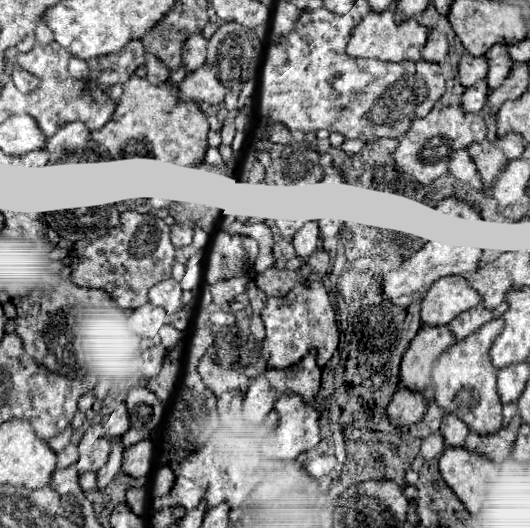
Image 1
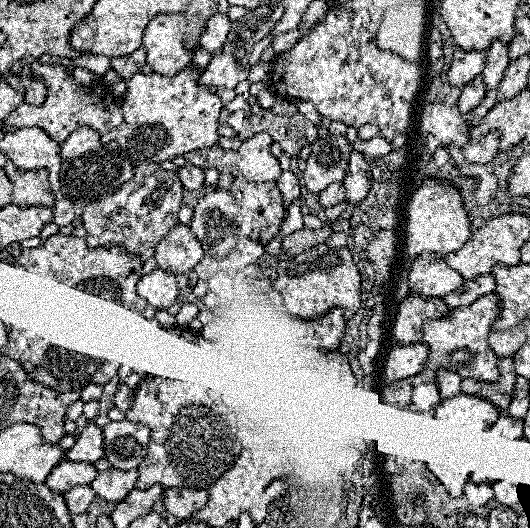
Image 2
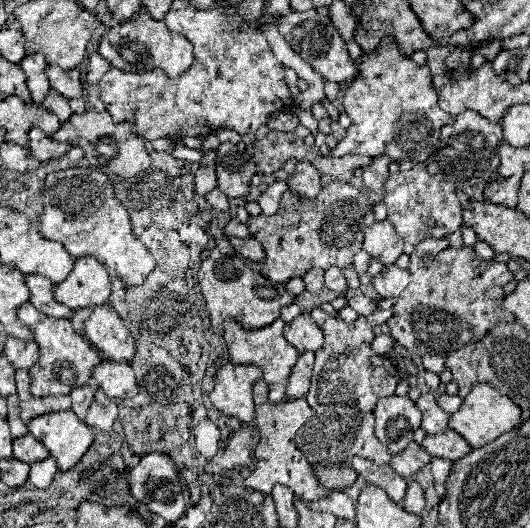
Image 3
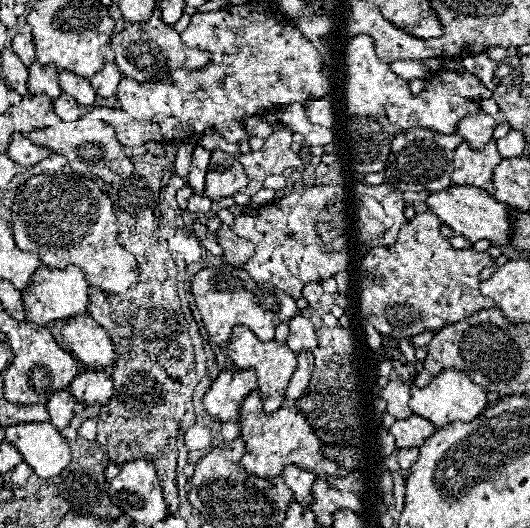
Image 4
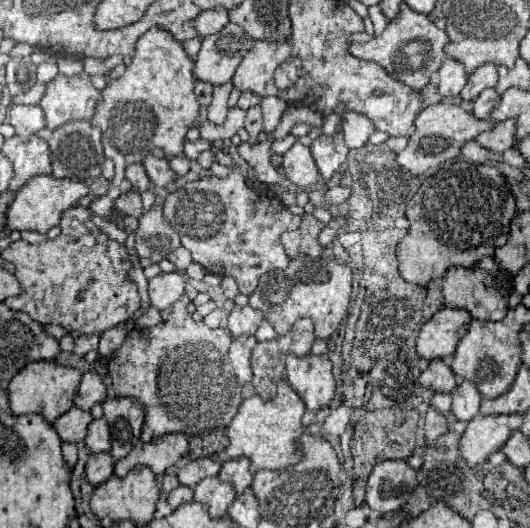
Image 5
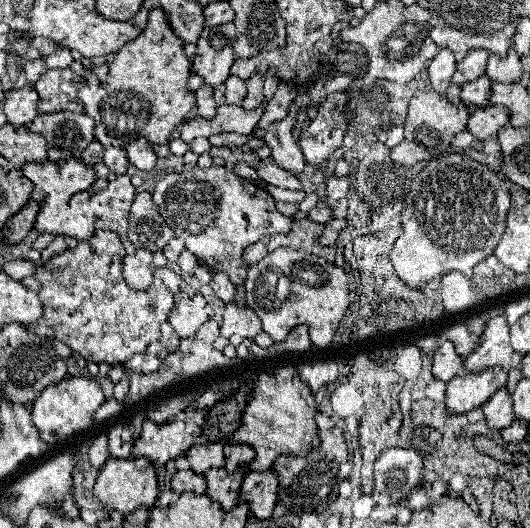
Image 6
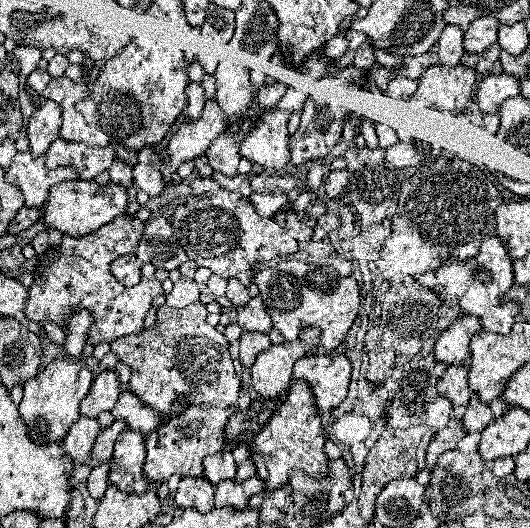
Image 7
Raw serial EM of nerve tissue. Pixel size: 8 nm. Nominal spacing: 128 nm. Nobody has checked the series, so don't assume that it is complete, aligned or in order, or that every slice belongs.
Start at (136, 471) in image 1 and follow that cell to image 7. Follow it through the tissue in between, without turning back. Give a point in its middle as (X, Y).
(103, 449)

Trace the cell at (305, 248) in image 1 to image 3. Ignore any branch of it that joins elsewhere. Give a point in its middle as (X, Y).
(218, 201)

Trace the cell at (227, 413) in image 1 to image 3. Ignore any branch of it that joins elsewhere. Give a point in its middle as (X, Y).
(299, 378)

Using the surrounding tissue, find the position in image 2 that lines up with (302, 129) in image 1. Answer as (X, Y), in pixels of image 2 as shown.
(331, 127)

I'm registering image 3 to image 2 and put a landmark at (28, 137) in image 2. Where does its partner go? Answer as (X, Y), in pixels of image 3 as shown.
(524, 117)

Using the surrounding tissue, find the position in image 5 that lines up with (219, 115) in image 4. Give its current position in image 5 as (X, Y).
(311, 113)

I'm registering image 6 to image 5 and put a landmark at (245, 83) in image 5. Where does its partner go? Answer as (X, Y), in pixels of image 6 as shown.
(237, 84)

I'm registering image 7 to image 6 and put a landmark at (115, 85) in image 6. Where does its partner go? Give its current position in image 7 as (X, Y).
(108, 96)

